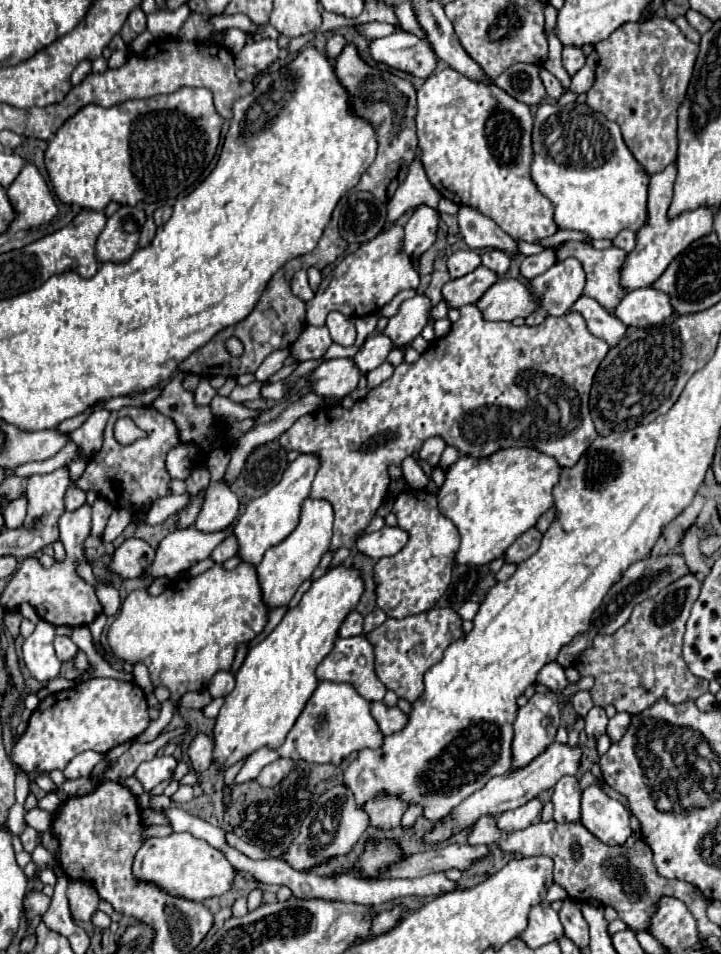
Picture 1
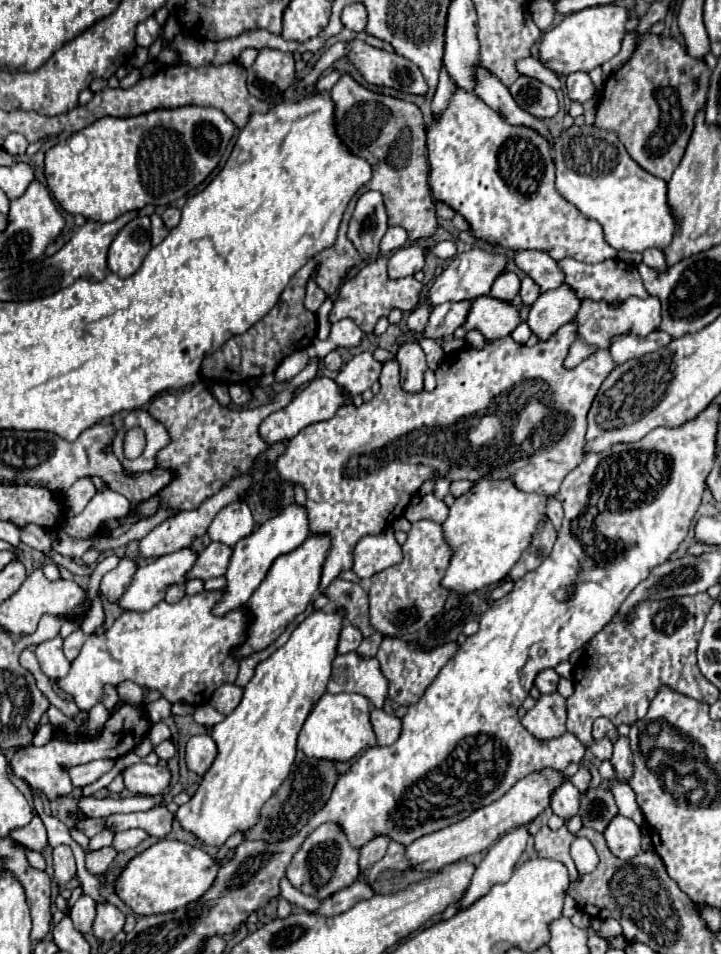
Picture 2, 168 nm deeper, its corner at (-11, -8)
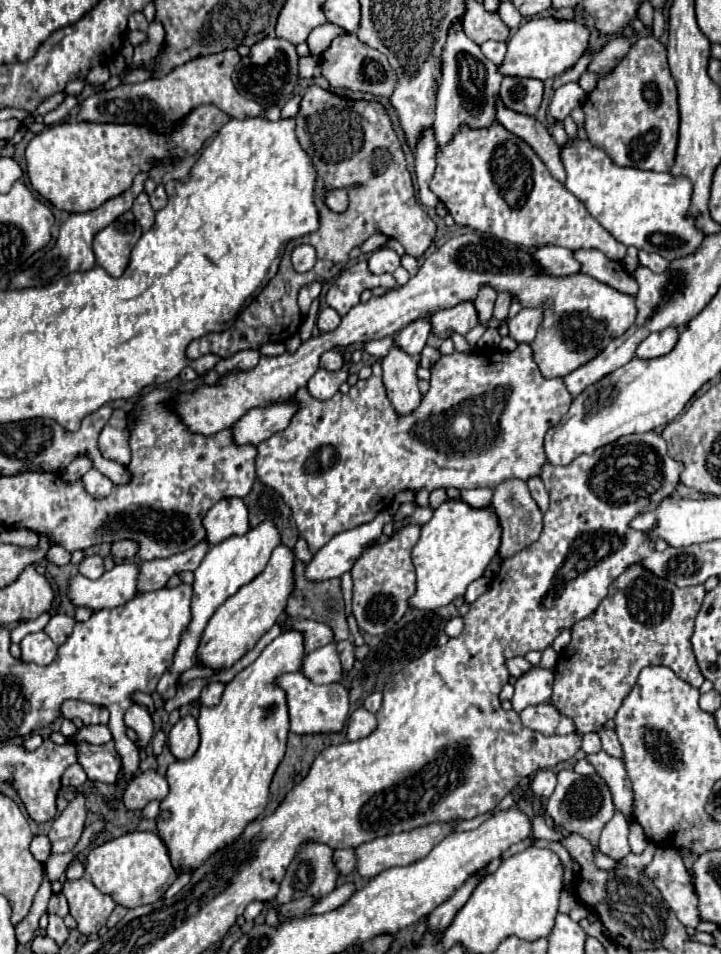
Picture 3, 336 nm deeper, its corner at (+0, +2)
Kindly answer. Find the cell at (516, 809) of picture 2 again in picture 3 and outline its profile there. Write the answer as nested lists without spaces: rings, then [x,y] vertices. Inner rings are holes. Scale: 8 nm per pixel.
[[[449,822],[449,824],[429,824],[429,826],[423,826],[423,828],[409,830],[409,832],[389,834],[389,836],[375,838],[373,842],[365,842],[365,844],[361,844],[361,846],[355,848],[355,854],[357,854],[357,872],[359,872],[363,878],[375,878],[377,874],[381,874],[381,872],[387,870],[387,868],[413,864],[413,862],[425,858],[425,856],[429,854],[429,850],[431,850],[437,842],[441,842],[447,834],[451,834],[455,824],[457,824],[457,822]]]

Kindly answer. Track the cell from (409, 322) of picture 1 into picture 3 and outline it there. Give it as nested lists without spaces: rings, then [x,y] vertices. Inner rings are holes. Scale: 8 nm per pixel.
[[[393,346],[381,362],[383,366],[383,384],[387,396],[399,416],[411,414],[421,404],[421,392],[417,388],[417,362]]]

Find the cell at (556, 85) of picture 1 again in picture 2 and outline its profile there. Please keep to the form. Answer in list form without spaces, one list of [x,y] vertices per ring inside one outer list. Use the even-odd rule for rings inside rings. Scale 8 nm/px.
[[[530,56],[530,58],[518,60],[518,62],[516,62],[516,68],[518,68],[518,72],[520,72],[520,74],[530,76],[530,78],[536,78],[536,80],[540,80],[540,82],[548,84],[548,86],[550,86],[550,88],[554,88],[554,90],[560,90],[560,88],[562,88],[560,78],[558,78],[552,70],[544,68],[544,64],[540,64],[540,60],[538,60],[538,58],[532,58],[532,56]]]

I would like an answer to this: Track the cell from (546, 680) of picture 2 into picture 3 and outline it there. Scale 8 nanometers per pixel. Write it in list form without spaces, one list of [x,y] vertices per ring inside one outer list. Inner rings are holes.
[[[515,656],[515,658],[509,658],[509,662],[507,662],[507,670],[509,670],[509,674],[511,676],[515,676],[515,678],[519,678],[525,670],[529,670],[531,668],[531,664],[525,660],[525,658],[521,658],[521,656]]]

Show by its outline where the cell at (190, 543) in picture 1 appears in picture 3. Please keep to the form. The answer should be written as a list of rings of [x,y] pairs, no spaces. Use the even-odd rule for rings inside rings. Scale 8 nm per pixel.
[[[121,562],[113,570],[105,572],[97,580],[89,580],[81,574],[69,578],[67,584],[67,598],[73,606],[85,606],[91,610],[101,608],[115,608],[137,594],[137,574],[139,568],[135,564]]]

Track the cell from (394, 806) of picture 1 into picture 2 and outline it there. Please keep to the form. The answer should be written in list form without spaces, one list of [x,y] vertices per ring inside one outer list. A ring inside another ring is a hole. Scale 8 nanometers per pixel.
[[[374,836],[368,844],[364,844],[364,848],[360,850],[360,852],[362,852],[362,854],[360,854],[360,868],[362,868],[362,870],[372,868],[372,864],[378,862],[378,860],[386,854],[388,844],[390,844],[388,836]]]

